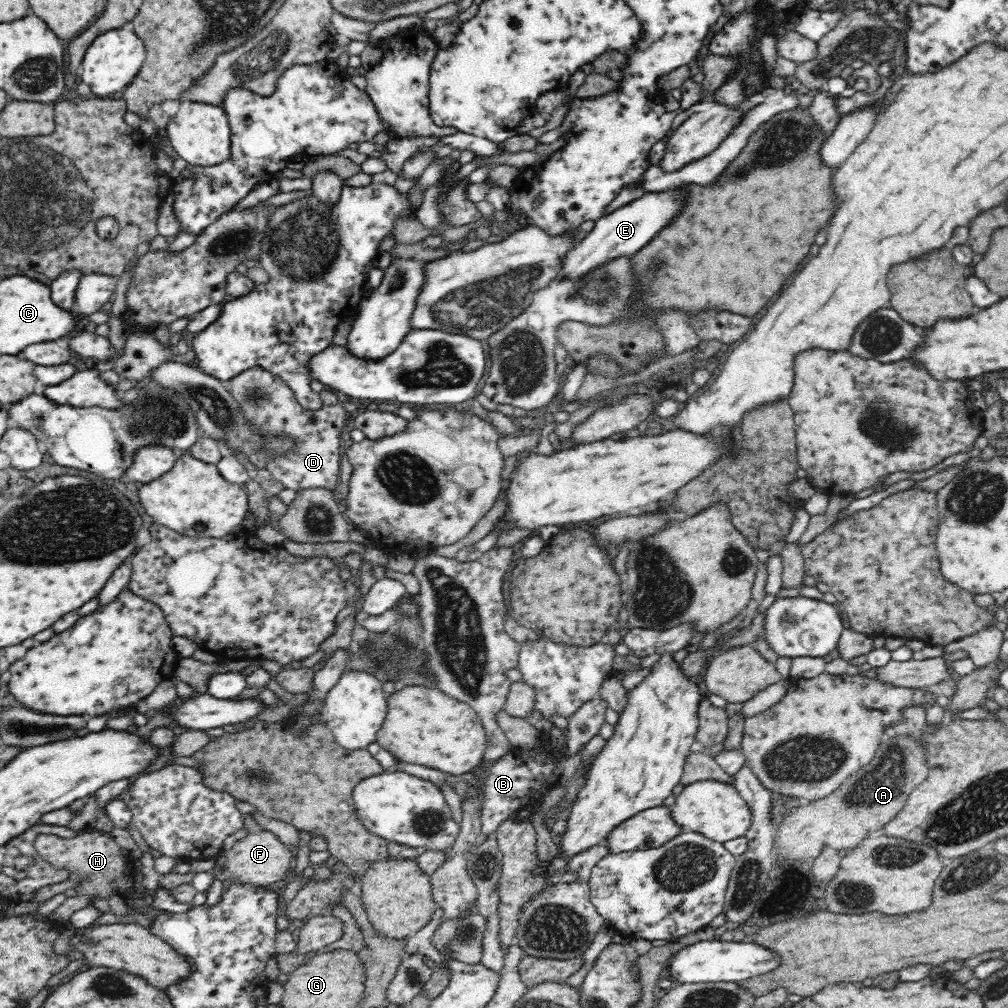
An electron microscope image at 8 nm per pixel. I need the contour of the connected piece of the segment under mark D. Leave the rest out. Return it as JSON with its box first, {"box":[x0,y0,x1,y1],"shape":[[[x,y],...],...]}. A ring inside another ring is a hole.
{"box":[225,366,350,492],"shape":[[[253,366],[240,374],[234,376],[225,382],[227,391],[236,399],[236,402],[242,408],[243,415],[249,420],[251,428],[255,434],[261,434],[261,438],[270,438],[270,436],[289,436],[295,438],[297,443],[293,444],[294,450],[290,454],[272,455],[268,460],[266,469],[275,480],[284,486],[284,489],[292,489],[296,492],[301,489],[320,489],[326,488],[330,491],[337,491],[340,484],[340,445],[341,435],[347,430],[350,421],[350,408],[342,406],[340,397],[323,389],[319,392],[322,397],[322,408],[318,410],[308,410],[304,408],[295,397],[293,390],[278,375],[260,367]]]}

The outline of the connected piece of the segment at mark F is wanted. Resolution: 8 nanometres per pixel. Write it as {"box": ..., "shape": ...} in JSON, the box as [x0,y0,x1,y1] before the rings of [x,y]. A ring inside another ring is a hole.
{"box":[226,830,292,886],"shape":[[[260,830],[248,833],[244,838],[234,843],[226,851],[227,868],[237,880],[256,886],[268,886],[278,880],[283,880],[287,871],[290,871],[292,851],[270,831]]]}

